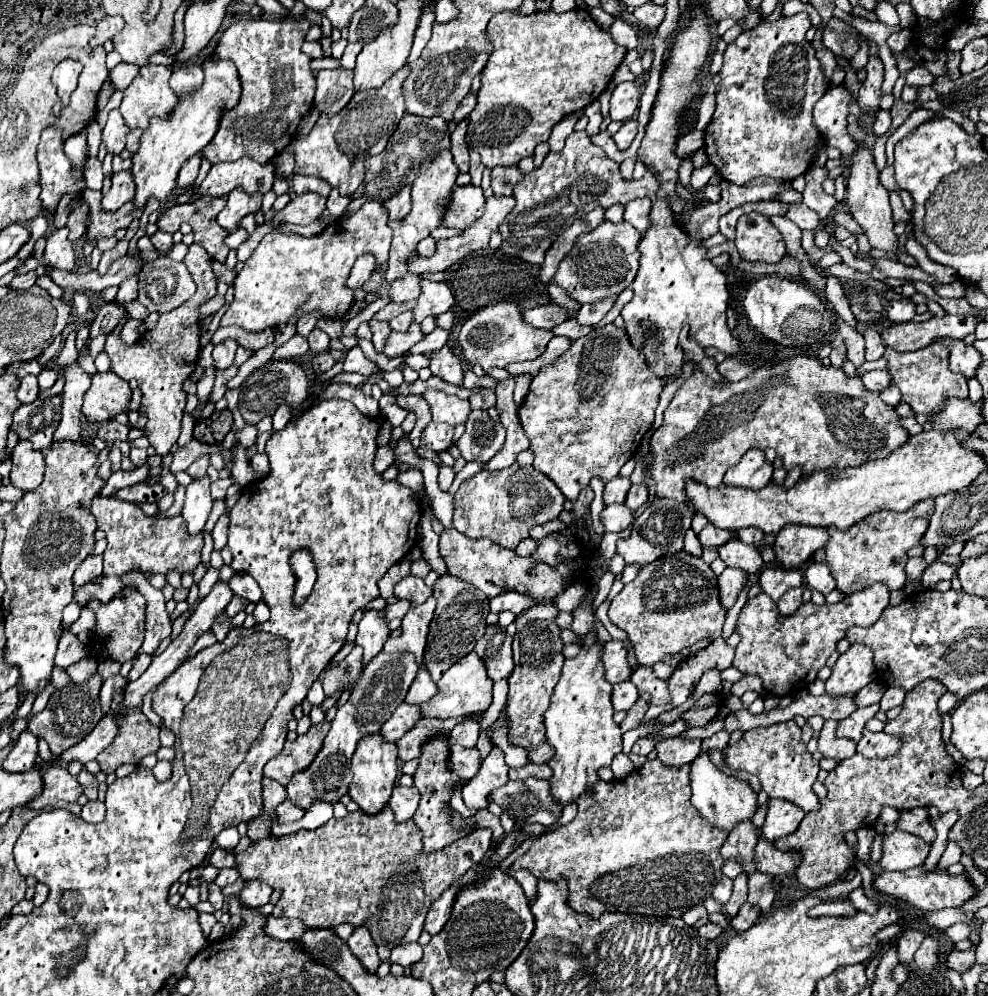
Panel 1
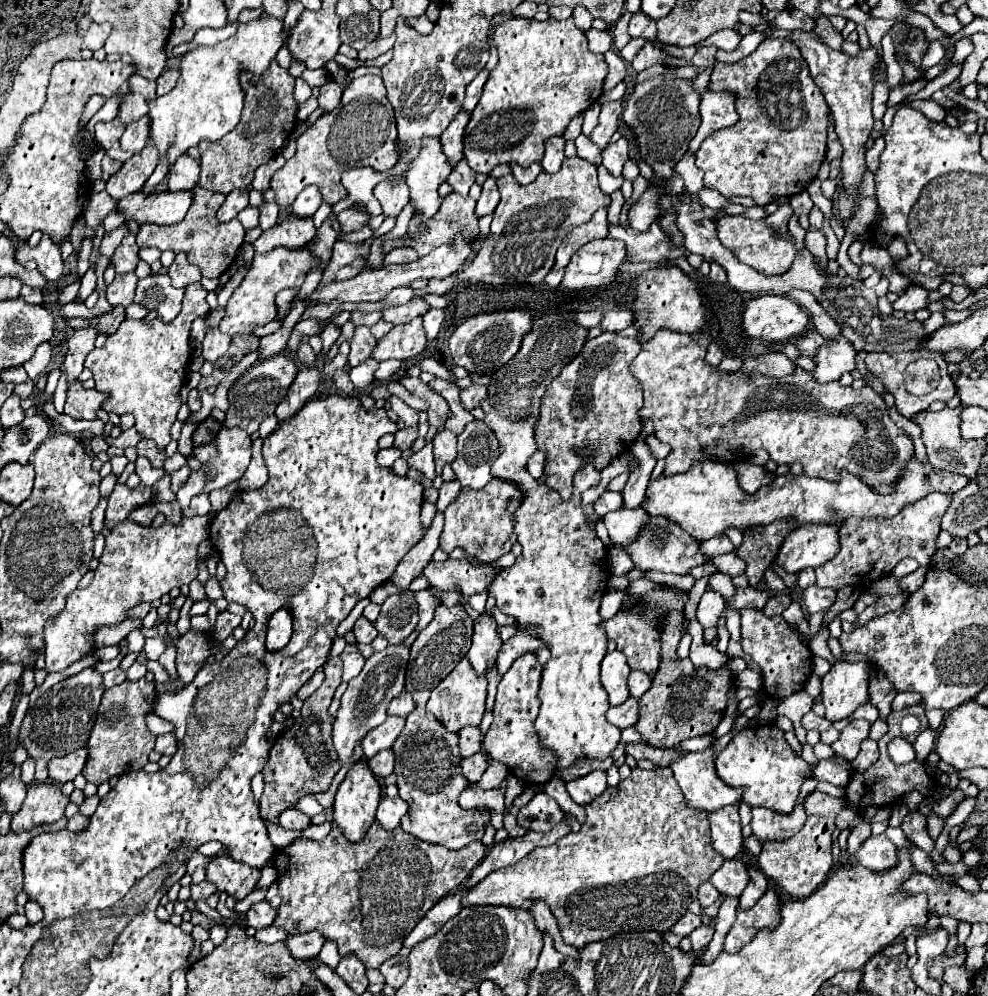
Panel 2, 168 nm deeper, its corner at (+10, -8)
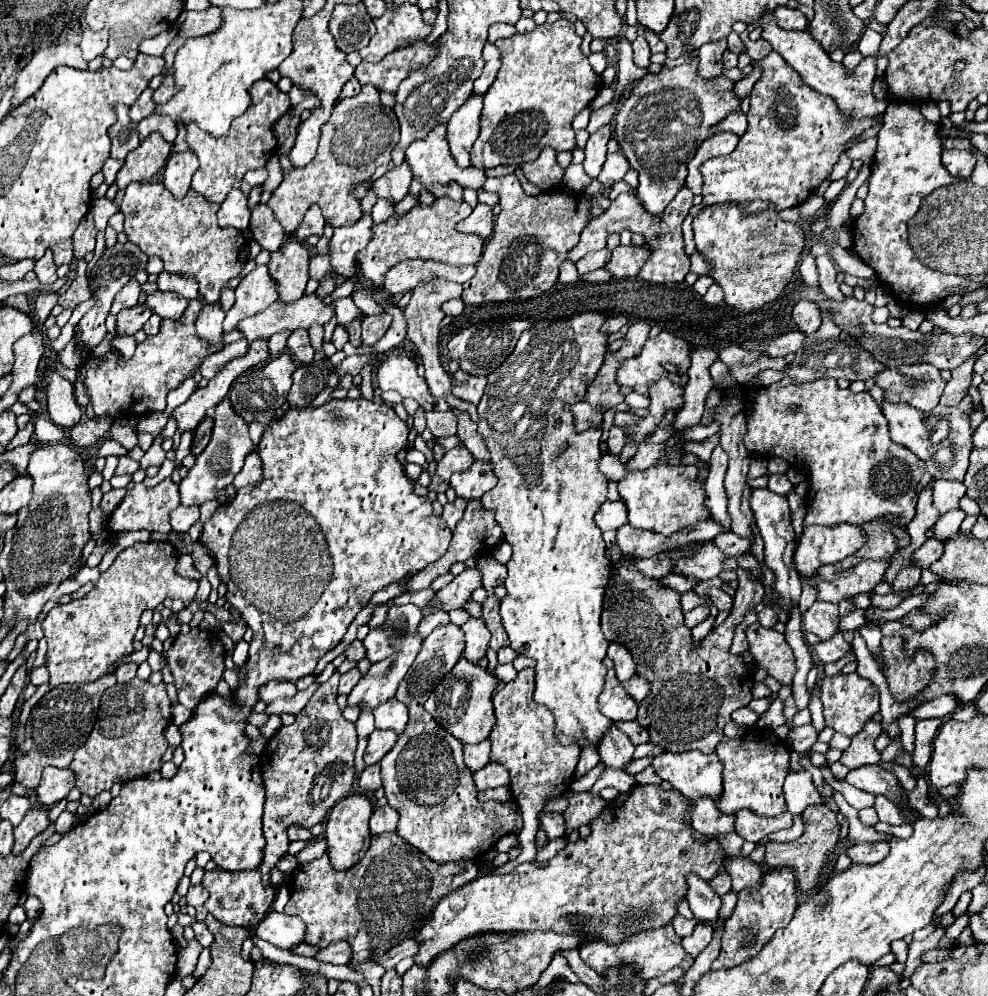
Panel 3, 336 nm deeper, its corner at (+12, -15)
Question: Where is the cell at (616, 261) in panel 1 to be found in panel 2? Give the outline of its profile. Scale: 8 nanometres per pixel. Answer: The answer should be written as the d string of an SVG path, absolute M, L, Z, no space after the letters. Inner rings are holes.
M605 237L589 241L571 257L559 287L563 291L607 287L611 281L615 281L625 253L625 245L617 239Z

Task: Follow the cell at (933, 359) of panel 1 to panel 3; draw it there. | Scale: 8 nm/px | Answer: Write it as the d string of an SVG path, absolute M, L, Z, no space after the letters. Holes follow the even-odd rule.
M913 364L903 368L887 368L875 376L875 382L883 388L887 400L903 400L917 410L929 412L939 404L945 380L931 364ZM915 380L923 380L915 384Z

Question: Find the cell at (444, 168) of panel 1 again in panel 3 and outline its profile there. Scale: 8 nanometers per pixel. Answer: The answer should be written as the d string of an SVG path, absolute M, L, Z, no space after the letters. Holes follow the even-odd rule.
M439 124L423 140L415 140L407 148L407 162L411 164L413 176L417 176L423 186L455 180L463 188L479 190L487 180L483 170L473 166L463 170L455 164L447 144L447 124Z

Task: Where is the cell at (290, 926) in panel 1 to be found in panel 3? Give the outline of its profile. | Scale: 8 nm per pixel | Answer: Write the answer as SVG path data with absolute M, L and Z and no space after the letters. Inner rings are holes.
M337 942L327 948L321 948L317 960L327 964L347 964L351 960L351 946L347 942Z

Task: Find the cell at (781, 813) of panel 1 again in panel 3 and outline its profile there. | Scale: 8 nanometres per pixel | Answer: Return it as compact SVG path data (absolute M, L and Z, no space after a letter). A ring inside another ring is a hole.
M747 809L735 814L735 832L741 838L745 838L745 841L755 844L773 832L789 828L791 824L793 824L791 812L783 812L781 816L775 816L775 818L761 818Z

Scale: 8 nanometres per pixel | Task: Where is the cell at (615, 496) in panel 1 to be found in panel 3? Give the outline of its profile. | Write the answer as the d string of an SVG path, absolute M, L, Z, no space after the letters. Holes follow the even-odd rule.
M607 500L595 514L595 522L601 528L601 532L617 530L623 524L627 524L627 506L621 500L617 500L617 502Z

